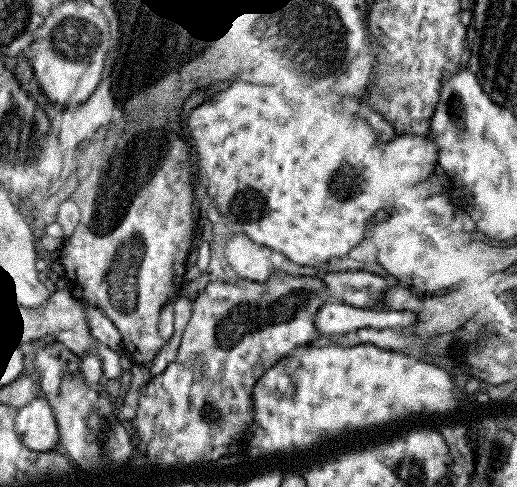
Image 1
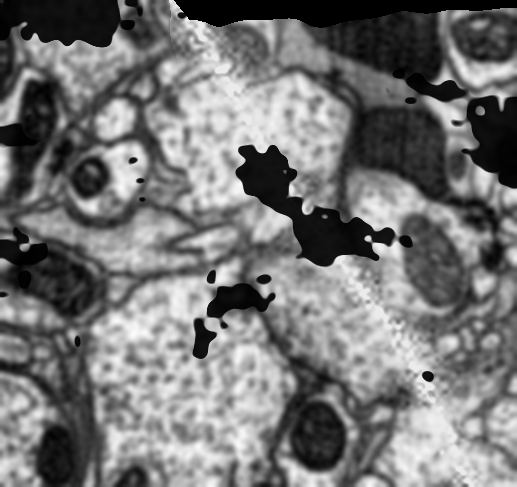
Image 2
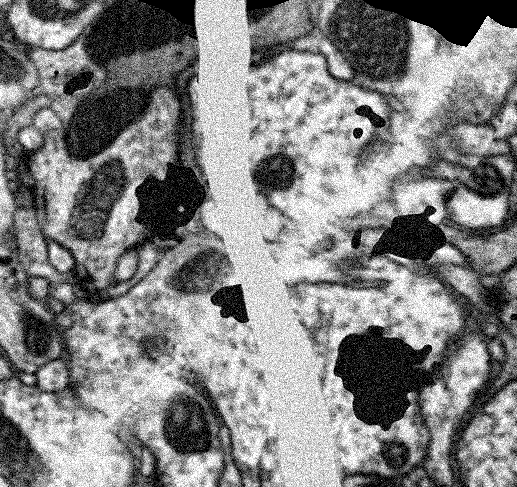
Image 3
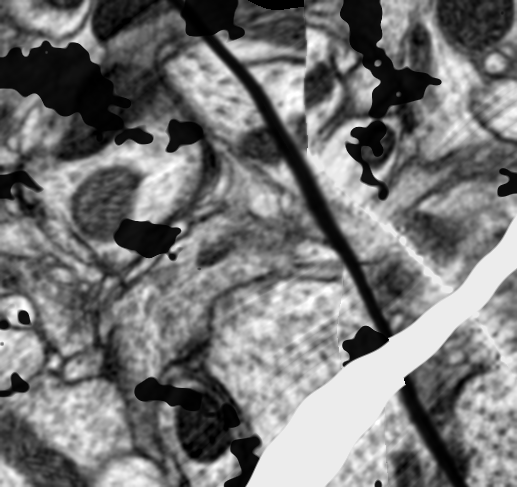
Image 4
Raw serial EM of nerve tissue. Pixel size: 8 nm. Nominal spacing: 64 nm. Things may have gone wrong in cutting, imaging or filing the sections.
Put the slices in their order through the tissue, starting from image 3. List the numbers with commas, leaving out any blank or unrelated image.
3, 1, 4, 2

